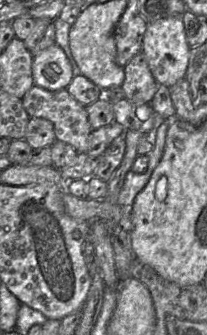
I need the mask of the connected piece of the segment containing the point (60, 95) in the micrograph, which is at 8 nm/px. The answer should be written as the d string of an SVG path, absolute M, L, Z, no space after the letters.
M33 87L22 98L22 104L31 118L52 122L56 141L71 145L77 153L85 153L92 131L87 111L66 89L50 91Z

